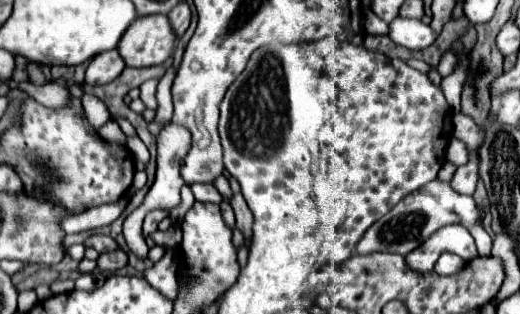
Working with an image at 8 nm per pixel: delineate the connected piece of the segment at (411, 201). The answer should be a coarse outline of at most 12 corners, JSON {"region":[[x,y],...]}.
{"region":[[438,179],[406,195],[354,253],[406,255],[434,231],[470,223],[480,257],[492,239],[468,195]]}

